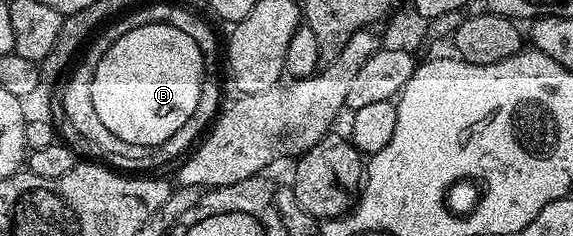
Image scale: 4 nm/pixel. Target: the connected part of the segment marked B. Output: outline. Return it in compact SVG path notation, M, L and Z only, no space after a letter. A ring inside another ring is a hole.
M143 25L126 31L126 35L122 35L106 55L102 55L94 71L94 106L103 126L129 143L162 144L178 131L178 127L182 127L182 123L186 123L186 119L190 119L190 115L194 115L194 107L198 107L198 99L205 92L204 65L206 58L198 43L194 43L190 35L178 31L178 27Z

